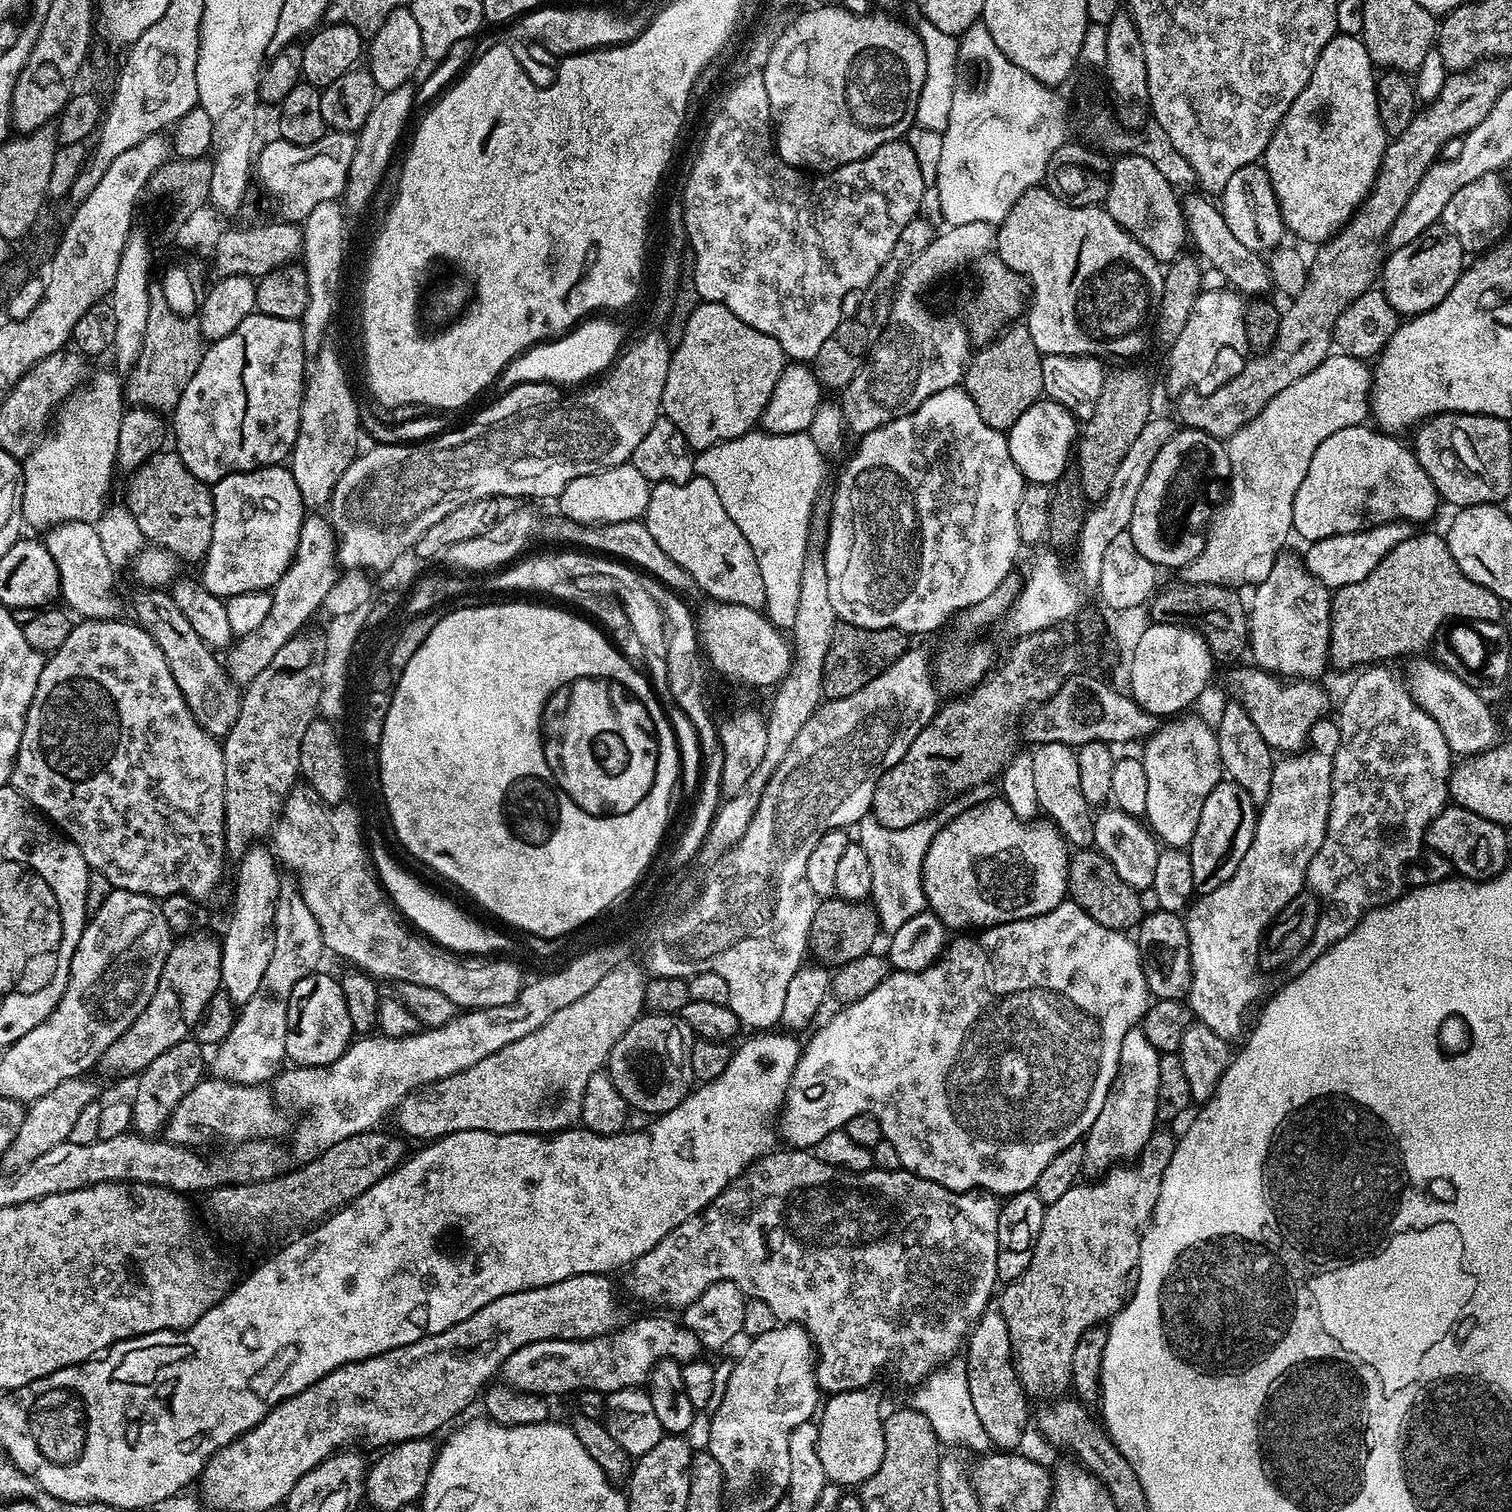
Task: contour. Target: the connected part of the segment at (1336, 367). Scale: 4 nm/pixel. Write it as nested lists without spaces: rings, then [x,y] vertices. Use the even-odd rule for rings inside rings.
[[[1329,354],[1317,368],[1306,374],[1306,378],[1298,378],[1294,386],[1286,386],[1286,390],[1274,394],[1274,398],[1266,402],[1264,409],[1253,420],[1228,437],[1226,447],[1230,458],[1230,476],[1226,481],[1226,495],[1206,529],[1202,554],[1198,554],[1198,558],[1183,569],[1182,576],[1187,583],[1255,586],[1264,581],[1274,562],[1285,551],[1284,543],[1288,536],[1293,535],[1294,494],[1309,469],[1314,450],[1330,434],[1354,427],[1355,424],[1363,425],[1369,419],[1372,374],[1373,369],[1363,360],[1343,354]]]

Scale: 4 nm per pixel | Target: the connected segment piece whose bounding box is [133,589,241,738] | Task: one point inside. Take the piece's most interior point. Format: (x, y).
(210, 695)

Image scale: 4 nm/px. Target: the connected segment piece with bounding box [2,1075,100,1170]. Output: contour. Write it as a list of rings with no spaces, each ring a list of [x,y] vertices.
[[[87,1075],[70,1078],[54,1086],[50,1094],[44,1094],[42,1098],[27,1105],[22,1130],[18,1130],[18,1138],[14,1138],[14,1142],[10,1144],[10,1150],[2,1157],[2,1164],[8,1167],[5,1169],[19,1170],[30,1166],[30,1162],[42,1158],[46,1150],[54,1150],[54,1146],[69,1143],[68,1135],[70,1130],[74,1130],[74,1121],[78,1119],[78,1114],[82,1114],[86,1106],[95,1104],[98,1100],[96,1095],[99,1094],[100,1088],[94,1081],[88,1079],[92,1078]]]

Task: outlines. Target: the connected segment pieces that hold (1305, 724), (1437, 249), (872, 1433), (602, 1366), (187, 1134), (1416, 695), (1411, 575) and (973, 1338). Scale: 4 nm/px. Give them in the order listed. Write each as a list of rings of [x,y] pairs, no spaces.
[[[1232,668],[1224,676],[1224,688],[1231,699],[1244,707],[1250,722],[1258,726],[1258,734],[1268,747],[1280,754],[1299,752],[1308,743],[1314,722],[1325,719],[1328,696],[1319,688],[1315,679],[1281,679],[1264,668]]]
[[[1430,227],[1418,234],[1414,242],[1406,242],[1406,246],[1387,253],[1382,264],[1382,291],[1386,302],[1390,302],[1392,309],[1404,318],[1434,310],[1434,306],[1454,290],[1454,282],[1458,282],[1465,267],[1466,253],[1462,242],[1458,242],[1448,228]]]
[[[873,1389],[831,1393],[818,1414],[816,1453],[829,1483],[859,1487],[877,1473],[885,1454],[883,1415]]]
[[[663,1315],[646,1316],[642,1320],[636,1320],[632,1325],[621,1327],[607,1336],[595,1336],[585,1340],[547,1340],[546,1342],[534,1342],[530,1346],[522,1346],[522,1350],[514,1350],[510,1358],[504,1360],[499,1368],[498,1376],[507,1387],[515,1388],[518,1392],[529,1392],[535,1396],[553,1398],[552,1396],[564,1396],[584,1392],[586,1389],[595,1392],[621,1392],[623,1388],[640,1388],[647,1381],[652,1372],[652,1366],[660,1360],[678,1360],[687,1362],[695,1360],[701,1355],[702,1349],[696,1335],[684,1327],[681,1323],[672,1320],[663,1320]]]
[[[205,1078],[174,1106],[174,1114],[170,1114],[168,1123],[164,1125],[162,1133],[163,1139],[179,1148],[190,1148],[193,1150],[203,1149],[203,1144],[212,1144],[217,1140],[220,1144],[232,1144],[228,1146],[239,1146],[245,1142],[256,1142],[260,1136],[280,1135],[284,1130],[285,1113],[281,1111],[271,1091],[267,1087],[259,1084],[231,1084],[228,1080],[217,1080],[215,1078]]]
[[[1412,658],[1407,661],[1403,675],[1406,677],[1408,692],[1438,722],[1438,730],[1442,730],[1442,738],[1446,738],[1446,746],[1450,746],[1453,757],[1467,758],[1494,748],[1498,743],[1498,720],[1492,717],[1488,704],[1463,680],[1455,676],[1448,668],[1435,664],[1432,660]]]
[[[1417,531],[1410,538],[1406,538],[1406,542],[1398,542],[1398,546],[1394,546],[1394,550],[1390,550],[1390,554],[1386,554],[1386,558],[1382,558],[1382,562],[1378,562],[1378,566],[1374,566],[1374,570],[1370,570],[1370,574],[1366,574],[1366,578],[1362,578],[1362,582],[1350,582],[1350,586],[1342,586],[1332,592],[1332,612],[1329,614],[1328,659],[1333,669],[1335,667],[1357,667],[1356,669],[1359,669],[1361,666],[1372,666],[1377,662],[1392,662],[1388,660],[1394,659],[1395,656],[1412,658],[1417,654],[1423,653],[1420,651],[1435,638],[1436,631],[1440,627],[1443,629],[1449,622],[1467,622],[1470,620],[1499,621],[1503,617],[1504,610],[1505,605],[1494,594],[1490,594],[1490,590],[1486,590],[1486,586],[1478,586],[1478,582],[1470,582],[1470,578],[1466,578],[1466,574],[1462,574],[1462,570],[1458,570],[1458,562],[1454,562],[1454,558],[1448,549],[1447,539],[1441,533],[1439,536],[1436,532]]]
[[[989,1306],[985,1308],[966,1337],[966,1350],[967,1348],[968,1353],[963,1353],[962,1359],[966,1366],[966,1378],[970,1386],[970,1402],[974,1402],[974,1414],[978,1414],[978,1422],[982,1422],[982,1430],[986,1430],[993,1449],[1019,1449],[1016,1447],[1019,1446],[1020,1439],[1024,1436],[1024,1400],[1026,1401],[1026,1393],[1024,1387],[1020,1385],[1020,1379],[1016,1376],[1016,1368],[1012,1365],[1010,1336],[999,1307]]]

